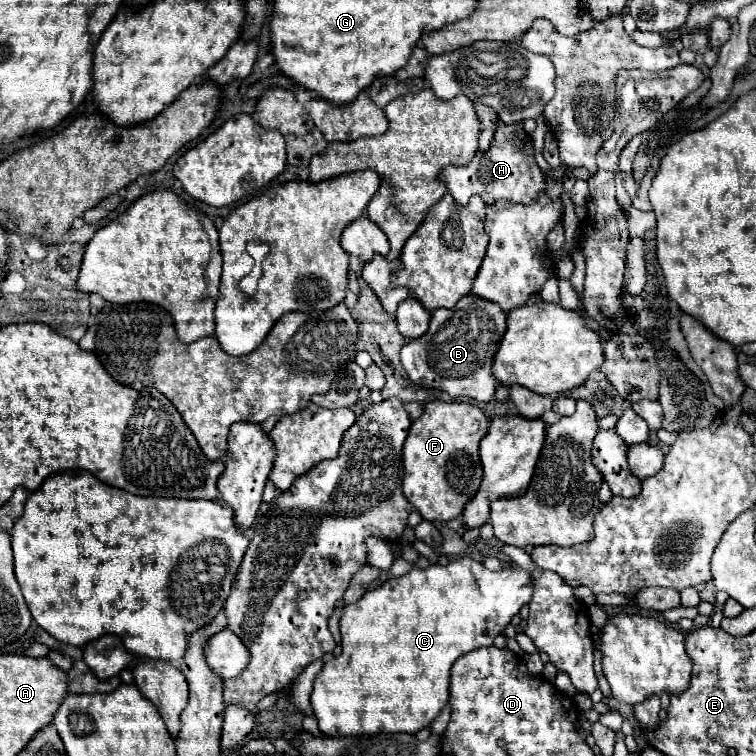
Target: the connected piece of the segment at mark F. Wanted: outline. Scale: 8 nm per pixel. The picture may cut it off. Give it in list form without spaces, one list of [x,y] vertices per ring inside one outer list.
[[[431,401],[419,419],[413,421],[403,447],[403,495],[427,521],[449,521],[461,515],[465,503],[481,485],[479,441],[489,429],[483,411],[469,403]]]

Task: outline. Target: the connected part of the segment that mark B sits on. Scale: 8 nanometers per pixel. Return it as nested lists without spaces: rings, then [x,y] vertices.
[[[473,295],[463,297],[453,309],[435,309],[429,331],[401,349],[401,365],[415,385],[447,391],[453,399],[469,397],[487,403],[497,387],[491,365],[505,335],[505,319],[507,315],[497,303],[473,299]]]

